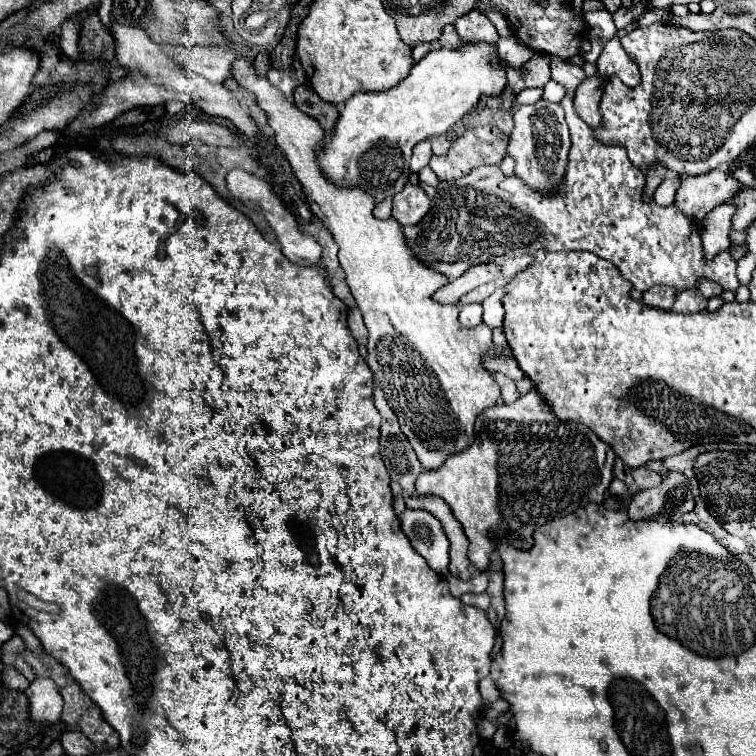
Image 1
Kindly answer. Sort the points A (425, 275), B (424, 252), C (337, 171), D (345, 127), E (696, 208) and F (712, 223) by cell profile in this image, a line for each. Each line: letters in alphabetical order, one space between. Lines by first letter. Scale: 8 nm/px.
A
B
C D
E
F

